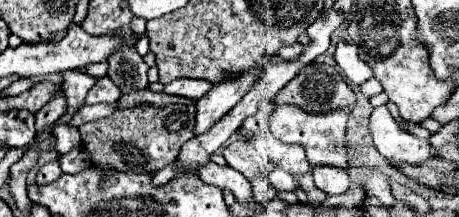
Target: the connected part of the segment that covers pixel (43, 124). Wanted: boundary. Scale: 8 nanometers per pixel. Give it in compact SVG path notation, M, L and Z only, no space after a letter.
M58 94L58 98L52 98L40 112L36 112L36 132L42 134L42 130L52 126L64 112L66 112L66 98Z

